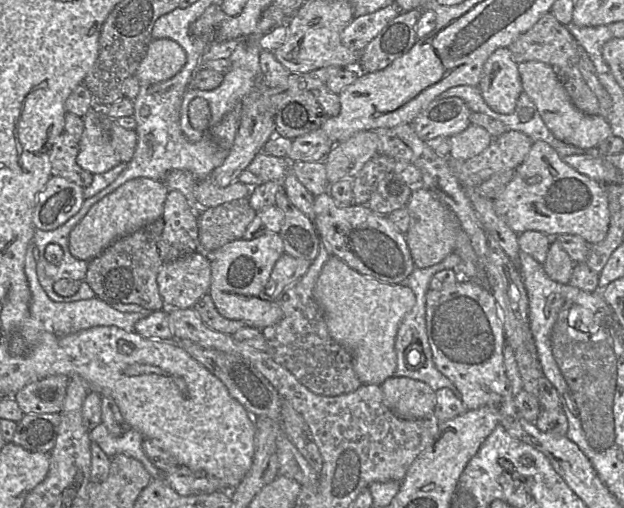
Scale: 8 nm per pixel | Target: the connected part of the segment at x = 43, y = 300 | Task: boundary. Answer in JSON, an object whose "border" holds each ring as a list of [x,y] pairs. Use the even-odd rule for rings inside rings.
{"border":[[[30,243],[27,248],[24,265],[31,292],[30,314],[22,329],[22,334],[28,343],[35,343],[43,332],[50,332],[62,337],[95,326],[116,326],[127,332],[133,332],[135,331],[136,323],[153,312],[153,310],[143,309],[137,313],[123,313],[98,297],[69,303],[55,302],[48,297],[37,278],[36,265],[38,257],[39,251],[37,247],[34,243]],[[32,253],[34,253],[34,256],[32,256]]]}

